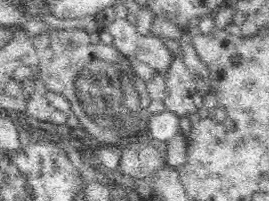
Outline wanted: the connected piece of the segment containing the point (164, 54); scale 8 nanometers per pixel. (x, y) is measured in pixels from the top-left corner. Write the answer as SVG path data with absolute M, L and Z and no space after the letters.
M153 34L139 36L136 59L139 63L153 67L156 73L159 70L168 70L175 61L163 38Z

